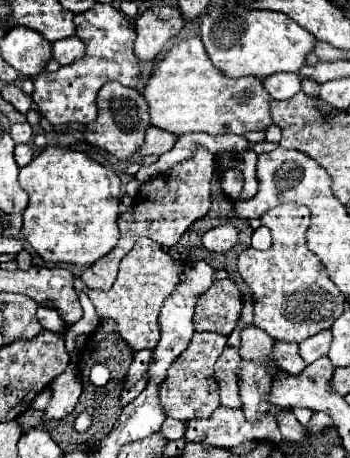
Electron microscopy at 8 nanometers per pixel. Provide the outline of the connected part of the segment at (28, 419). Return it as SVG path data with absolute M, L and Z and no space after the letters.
M28 408L28 410L26 410L24 414L20 414L16 420L20 422L20 426L22 426L22 432L28 432L30 428L42 428L40 424L42 424L42 420L44 420L44 414L40 414L38 410L32 410L32 408Z

